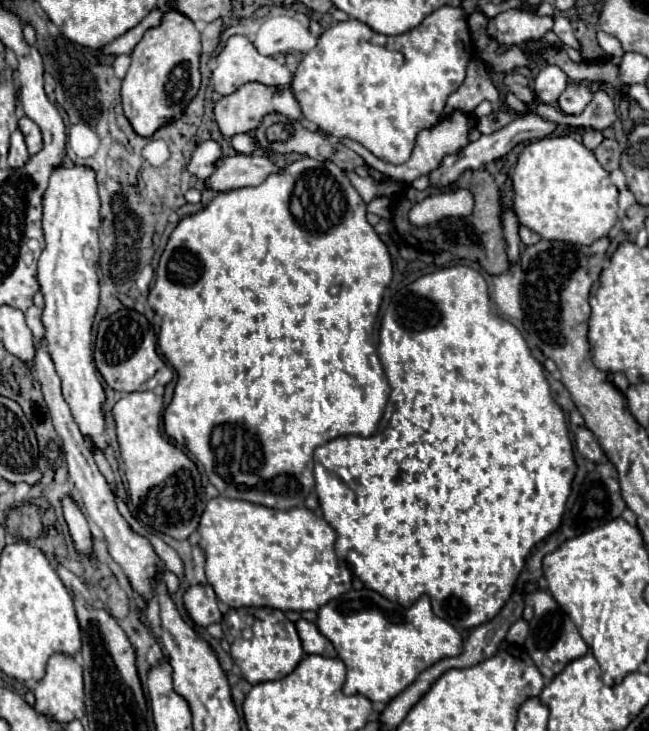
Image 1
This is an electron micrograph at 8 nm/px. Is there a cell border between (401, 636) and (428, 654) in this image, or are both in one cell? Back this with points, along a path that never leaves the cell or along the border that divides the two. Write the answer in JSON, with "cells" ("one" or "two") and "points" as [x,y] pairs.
{"cells":"one","points":[[415,646]]}

